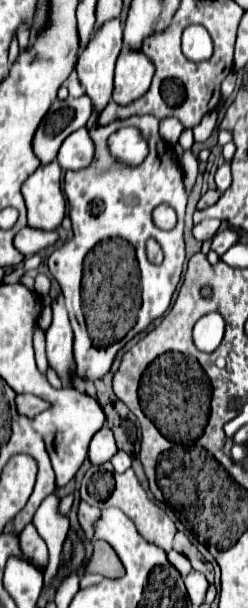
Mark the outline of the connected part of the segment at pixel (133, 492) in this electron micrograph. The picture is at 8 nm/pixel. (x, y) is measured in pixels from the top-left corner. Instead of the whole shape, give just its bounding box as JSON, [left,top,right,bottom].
[97,469,177,553]

